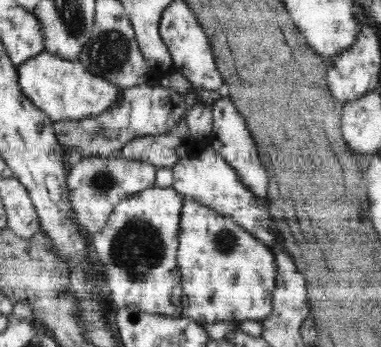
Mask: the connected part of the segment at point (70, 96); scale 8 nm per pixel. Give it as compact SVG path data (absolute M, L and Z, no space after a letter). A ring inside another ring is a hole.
M47 50L22 62L17 69L23 94L52 121L97 117L117 106L118 98L122 96L121 86L87 72L80 60L63 59Z

